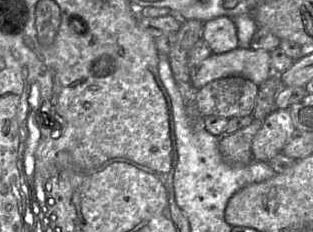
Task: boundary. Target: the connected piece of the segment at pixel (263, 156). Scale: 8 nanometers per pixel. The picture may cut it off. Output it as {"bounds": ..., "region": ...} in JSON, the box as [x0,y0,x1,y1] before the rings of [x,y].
{"bounds":[252,108,294,162],"region":[[[275,108],[264,119],[262,126],[252,139],[252,158],[256,161],[268,162],[282,153],[294,130],[289,109]]]}

